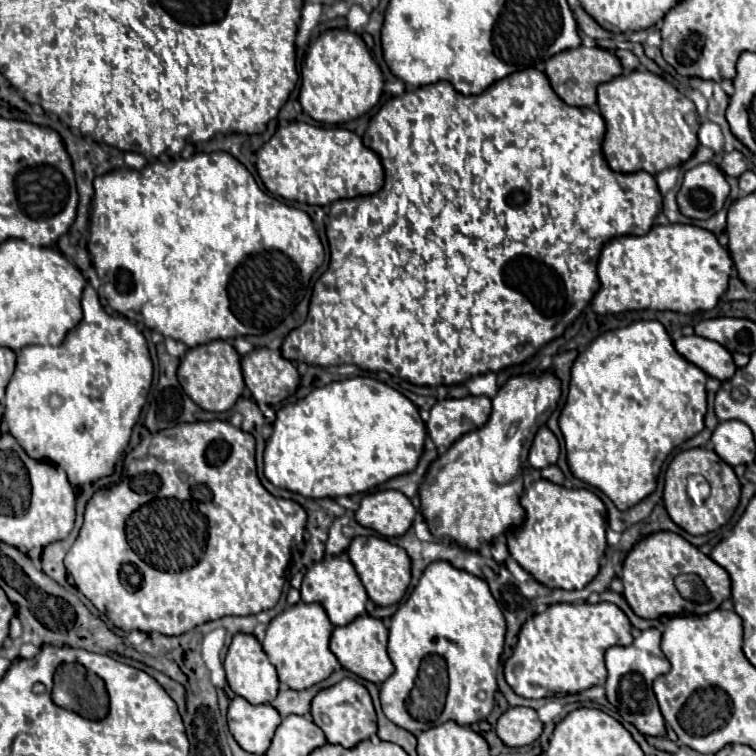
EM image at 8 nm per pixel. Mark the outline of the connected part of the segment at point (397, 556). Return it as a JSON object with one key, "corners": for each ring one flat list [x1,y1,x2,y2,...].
{"corners":[[367,536,367,538,353,538,347,554,349,554,349,560,355,566,369,598,377,606,393,606,405,596,407,586,411,582,411,560,403,548,383,540,379,536]]}

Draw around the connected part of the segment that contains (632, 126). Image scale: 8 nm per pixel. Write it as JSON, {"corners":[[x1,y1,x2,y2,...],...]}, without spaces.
{"corners":[[633,70,629,76,617,76,605,84,601,84,597,90,597,98,599,98,601,116,605,118,605,124,607,124,603,154,615,172,645,170,649,174,657,174,665,168,673,168,673,166,687,162,695,154,695,148,699,144,697,130,701,124,695,104,685,94,681,94,675,86,665,82,663,78,659,78,651,72]]}

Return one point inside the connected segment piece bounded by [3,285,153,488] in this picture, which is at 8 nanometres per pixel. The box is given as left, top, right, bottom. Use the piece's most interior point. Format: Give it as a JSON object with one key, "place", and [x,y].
{"place":[74,405]}

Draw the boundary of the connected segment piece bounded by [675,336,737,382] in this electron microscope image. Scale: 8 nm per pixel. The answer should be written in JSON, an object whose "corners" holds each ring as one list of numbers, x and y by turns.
{"corners":[[683,336,675,340,675,350,685,360,701,368,707,376,717,378,719,382,729,380,737,370,731,354,721,344,701,336]]}

